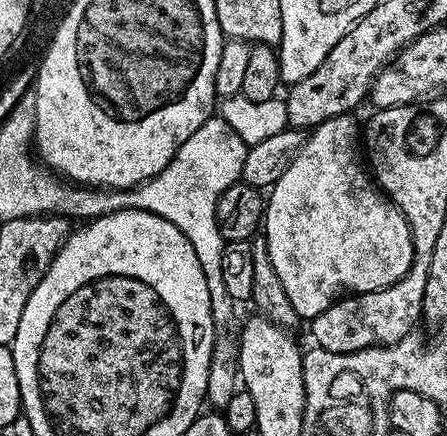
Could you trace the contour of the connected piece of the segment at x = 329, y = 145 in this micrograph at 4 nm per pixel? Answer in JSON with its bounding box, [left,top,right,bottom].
[263,113,413,319]

